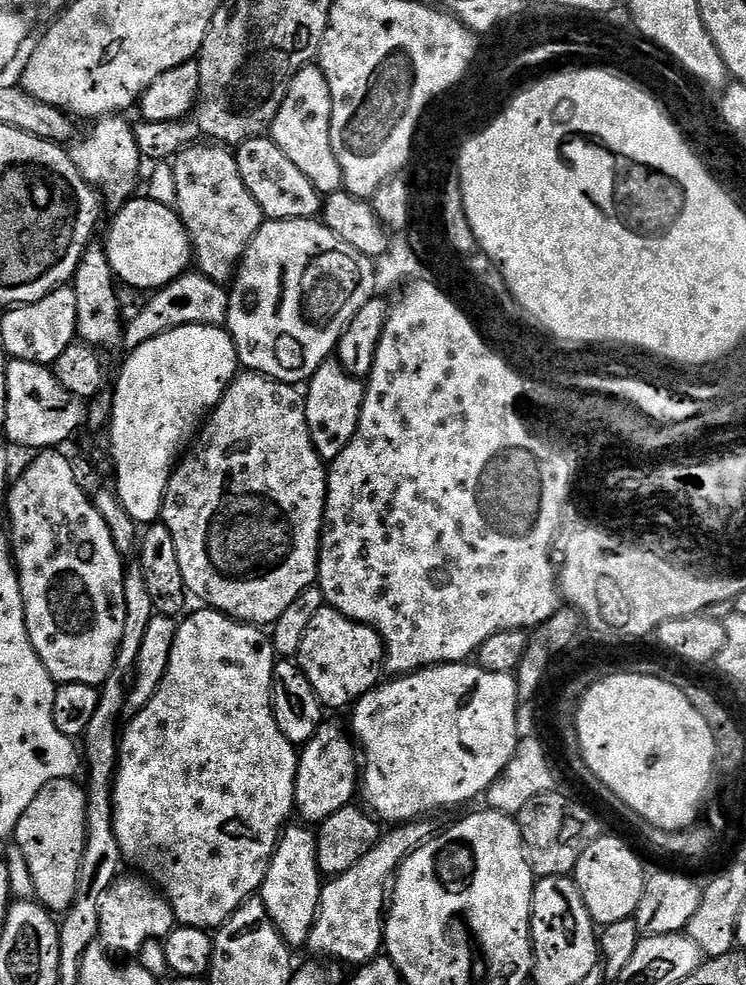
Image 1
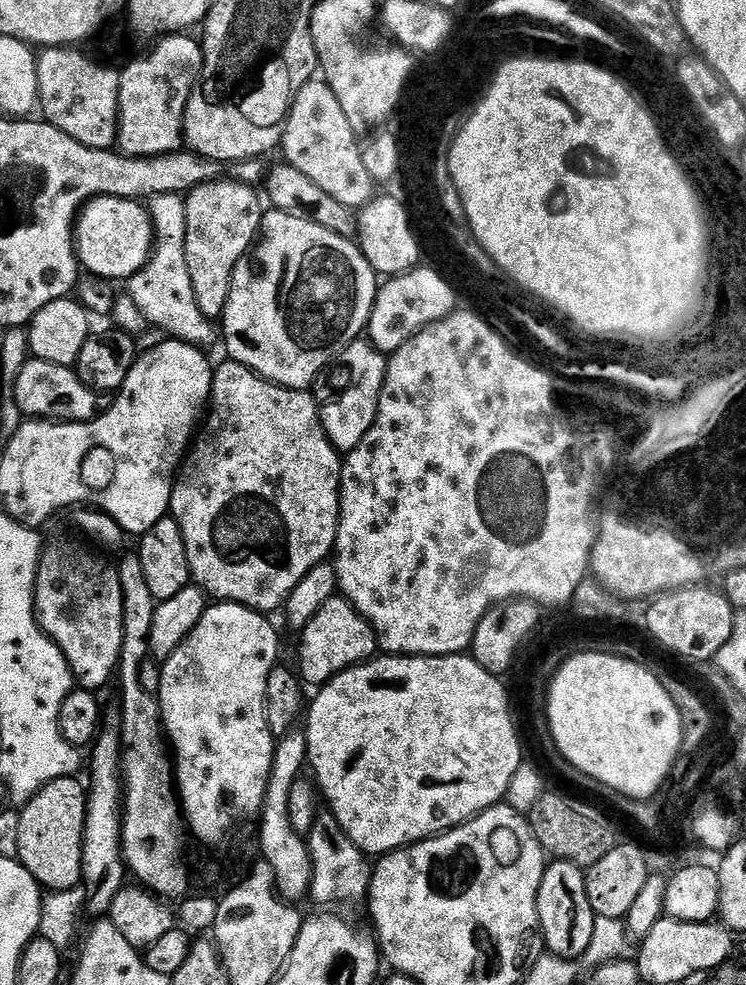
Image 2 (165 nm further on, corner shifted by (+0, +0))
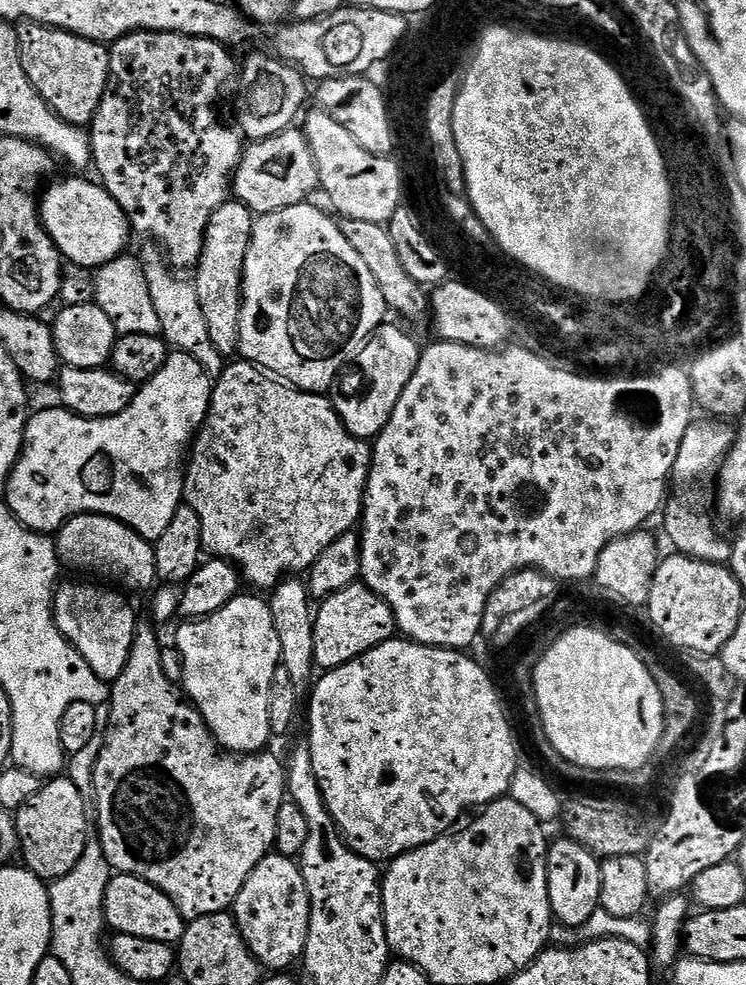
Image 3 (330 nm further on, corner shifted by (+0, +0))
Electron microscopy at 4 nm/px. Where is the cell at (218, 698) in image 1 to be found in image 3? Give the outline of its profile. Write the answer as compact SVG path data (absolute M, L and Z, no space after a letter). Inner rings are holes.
M237 594L228 604L222 606L216 613L210 613L200 619L189 619L182 623L176 632L174 647L180 652L181 661L184 664L184 679L182 681L182 691L191 700L192 704L202 714L206 726L212 731L212 736L223 751L229 754L247 754L249 752L262 752L269 747L268 740L273 739L272 727L270 726L270 690L274 682L274 674L277 668L281 667L280 647L278 646L278 630L274 630L274 618L268 609L268 600L259 600L256 596L244 596Z

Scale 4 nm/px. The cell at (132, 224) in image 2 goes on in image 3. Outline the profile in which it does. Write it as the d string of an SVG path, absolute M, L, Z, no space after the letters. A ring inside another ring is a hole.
M60 180L51 184L39 201L40 222L67 263L97 270L127 249L124 247L130 237L128 216L103 184L91 184L88 180Z

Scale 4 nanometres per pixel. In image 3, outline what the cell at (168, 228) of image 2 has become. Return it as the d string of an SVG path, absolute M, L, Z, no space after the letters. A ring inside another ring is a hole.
M144 244L141 252L138 252L138 259L145 274L154 310L158 315L161 335L173 349L191 354L191 357L204 367L208 376L215 380L224 372L226 362L210 339L195 285L177 277L179 275L169 266L163 249L158 244Z

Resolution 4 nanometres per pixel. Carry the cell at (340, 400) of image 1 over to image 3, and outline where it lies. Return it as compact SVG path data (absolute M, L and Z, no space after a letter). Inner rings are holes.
M385 322L368 338L368 343L360 349L360 372L364 375L364 389L357 396L331 397L336 413L342 418L346 430L360 440L375 441L380 431L390 422L390 414L394 414L394 406L398 406L398 398L402 398L402 390L406 390L406 382L420 361L421 345L416 345L396 324Z

